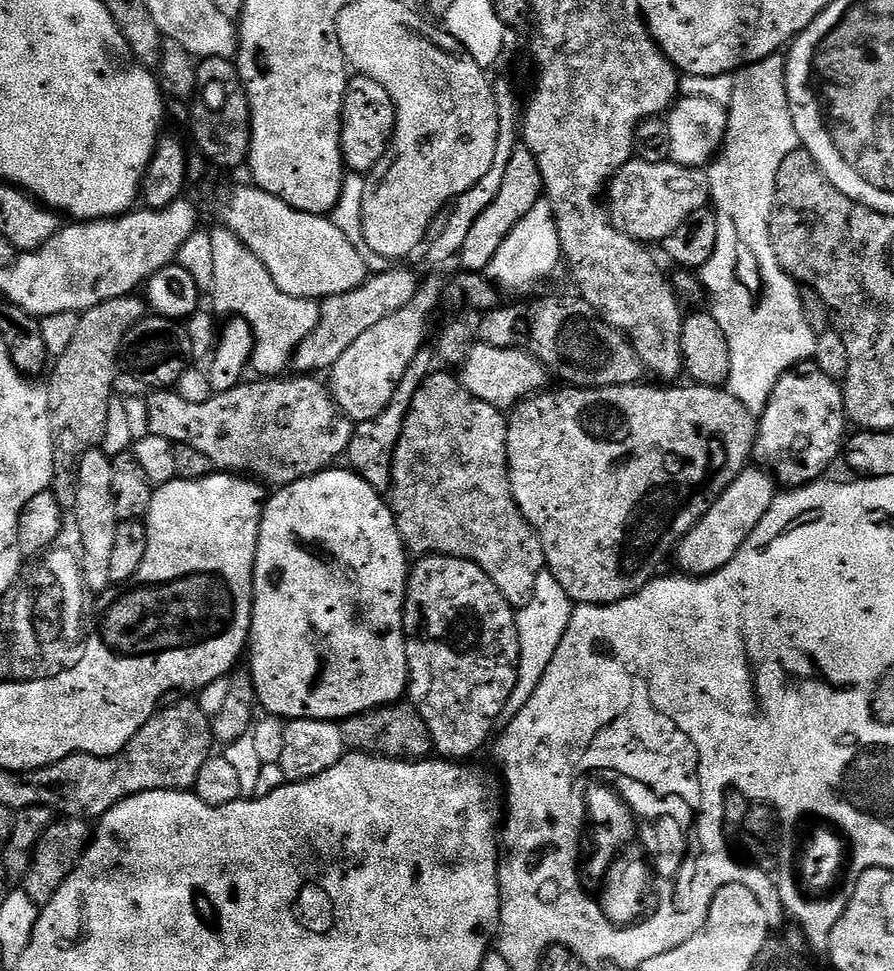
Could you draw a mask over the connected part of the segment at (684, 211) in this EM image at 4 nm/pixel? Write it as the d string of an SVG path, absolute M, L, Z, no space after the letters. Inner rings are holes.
M633 158L612 177L606 189L606 207L612 217L612 223L617 228L621 228L631 240L662 242L670 234L674 234L674 230L678 230L678 226L687 224L690 214L709 207L711 195L707 171L699 168L687 168L671 162L655 164Z

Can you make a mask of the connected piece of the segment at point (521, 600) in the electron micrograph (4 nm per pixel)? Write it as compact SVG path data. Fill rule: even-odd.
M439 370L433 371L425 378L425 382L414 395L413 405L410 406L409 414L405 419L401 440L397 444L393 454L392 486L390 489L390 507L393 516L396 517L396 525L400 536L404 539L404 547L413 557L422 556L457 556L463 560L469 560L479 566L486 575L498 586L498 590L508 600L509 606L514 610L525 608L534 598L534 584L538 574L545 571L544 546L540 541L539 534L528 524L528 519L520 513L516 504L516 498L512 493L512 479L508 476L508 422L505 413L499 408L490 406L482 398L474 398L465 390L463 383L452 376L447 376Z

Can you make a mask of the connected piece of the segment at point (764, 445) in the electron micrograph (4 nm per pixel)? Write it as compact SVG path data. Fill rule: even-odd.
M805 362L792 368L774 386L768 405L759 413L756 425L756 445L752 447L752 460L763 468L781 489L805 488L825 475L835 460L839 461L846 443L846 413L843 387L815 362Z

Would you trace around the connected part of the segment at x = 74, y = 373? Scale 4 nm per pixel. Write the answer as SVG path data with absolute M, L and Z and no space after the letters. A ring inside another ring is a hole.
M140 294L110 298L110 302L102 302L90 310L86 310L76 321L76 330L72 333L66 350L55 357L51 365L52 381L47 388L48 407L52 414L52 441L55 442L55 460L52 493L60 499L61 506L66 510L76 507L75 479L80 469L80 460L87 452L99 449L106 434L107 415L110 413L111 400L116 388L116 364L121 363L122 349L126 334L140 320L149 315L150 309L145 297Z

